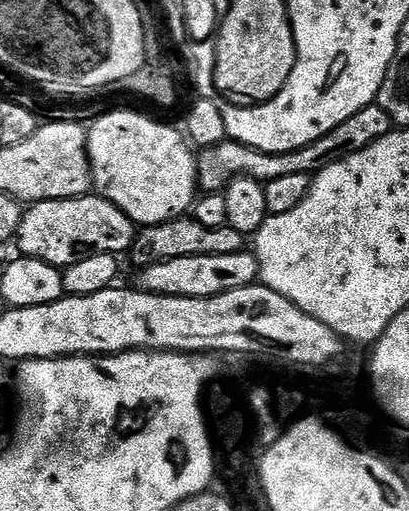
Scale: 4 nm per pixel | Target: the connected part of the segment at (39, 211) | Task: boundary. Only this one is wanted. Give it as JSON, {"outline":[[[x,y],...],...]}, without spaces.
{"outline":[[[88,193],[80,199],[58,199],[32,203],[24,210],[19,226],[18,254],[29,259],[40,259],[57,268],[65,268],[85,257],[97,253],[116,257],[130,252],[137,234],[136,223],[117,205],[95,193]]]}

